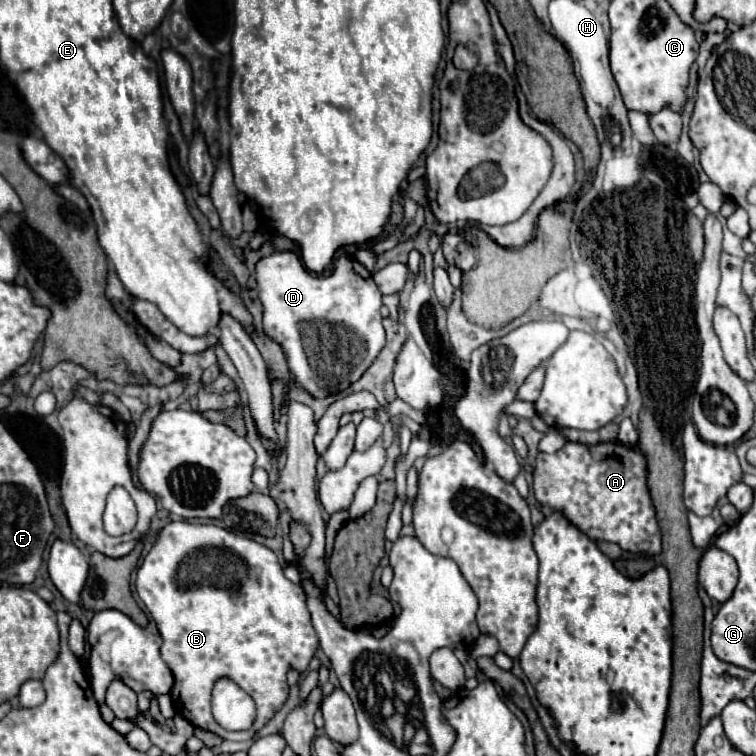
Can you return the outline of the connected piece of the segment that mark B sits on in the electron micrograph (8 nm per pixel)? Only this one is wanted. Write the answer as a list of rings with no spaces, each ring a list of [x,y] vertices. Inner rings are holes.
[[[169,522],[161,530],[157,542],[153,544],[141,568],[137,570],[135,590],[147,606],[147,610],[151,612],[153,620],[157,622],[159,634],[163,638],[161,658],[171,668],[175,678],[173,688],[169,692],[175,712],[189,720],[193,726],[219,734],[225,740],[253,738],[255,732],[261,730],[265,722],[287,700],[287,670],[295,668],[297,672],[303,672],[319,646],[319,638],[311,624],[311,614],[307,612],[305,592],[301,586],[289,582],[283,576],[283,568],[273,550],[249,538],[235,536],[233,532],[227,532],[219,526]],[[223,676],[229,676],[255,700],[255,728],[245,732],[227,732],[213,720],[211,690],[213,684]]]

